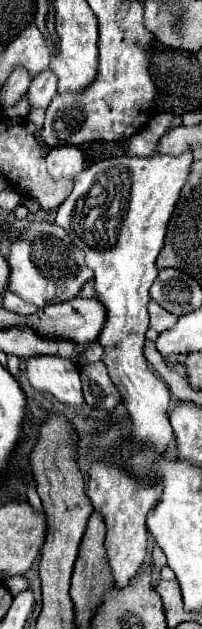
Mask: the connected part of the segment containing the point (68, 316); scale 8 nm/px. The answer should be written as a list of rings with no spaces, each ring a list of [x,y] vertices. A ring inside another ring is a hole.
[[[75,297],[65,303],[47,305],[25,317],[25,325],[33,325],[43,337],[71,339],[75,343],[97,341],[105,325],[107,309],[97,299]]]

